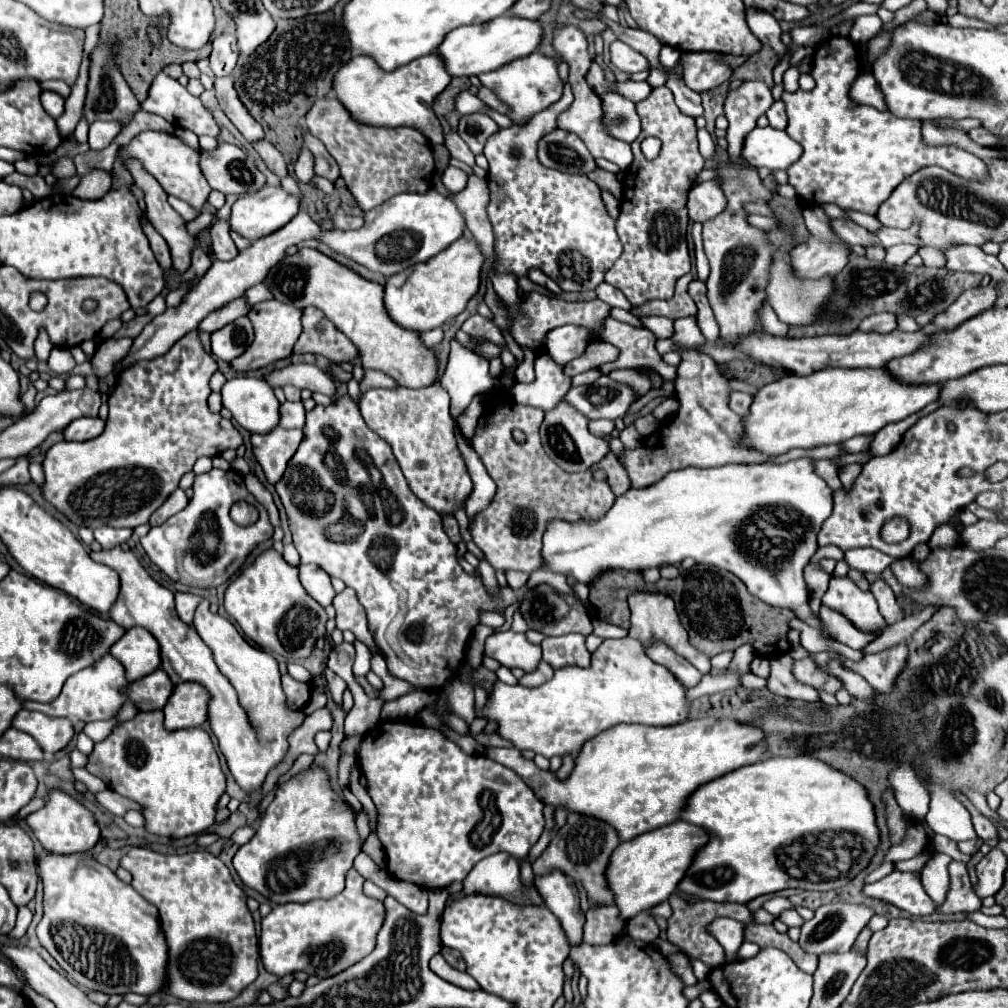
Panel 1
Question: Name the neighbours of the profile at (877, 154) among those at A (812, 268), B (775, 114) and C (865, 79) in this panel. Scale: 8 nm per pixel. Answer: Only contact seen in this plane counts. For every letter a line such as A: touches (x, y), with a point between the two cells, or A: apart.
A: touches (810, 205)
B: touches (785, 113)
C: touches (861, 104)

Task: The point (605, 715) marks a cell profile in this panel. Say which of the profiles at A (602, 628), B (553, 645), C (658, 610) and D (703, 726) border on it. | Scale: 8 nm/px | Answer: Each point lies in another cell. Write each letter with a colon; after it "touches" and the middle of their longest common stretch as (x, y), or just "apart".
A: touches (615, 638)
B: touches (576, 665)
C: touches (637, 640)
D: touches (629, 723)

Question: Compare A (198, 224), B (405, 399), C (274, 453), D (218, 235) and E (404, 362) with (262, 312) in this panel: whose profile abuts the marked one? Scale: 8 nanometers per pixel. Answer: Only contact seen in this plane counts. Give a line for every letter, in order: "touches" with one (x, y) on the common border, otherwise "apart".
A: apart
B: apart
C: apart
D: apart
E: touches (287, 303)

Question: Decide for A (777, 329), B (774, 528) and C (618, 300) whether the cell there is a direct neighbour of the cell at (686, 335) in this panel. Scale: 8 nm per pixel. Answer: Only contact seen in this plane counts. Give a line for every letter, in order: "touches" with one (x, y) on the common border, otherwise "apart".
A: apart
B: touches (698, 467)
C: apart

